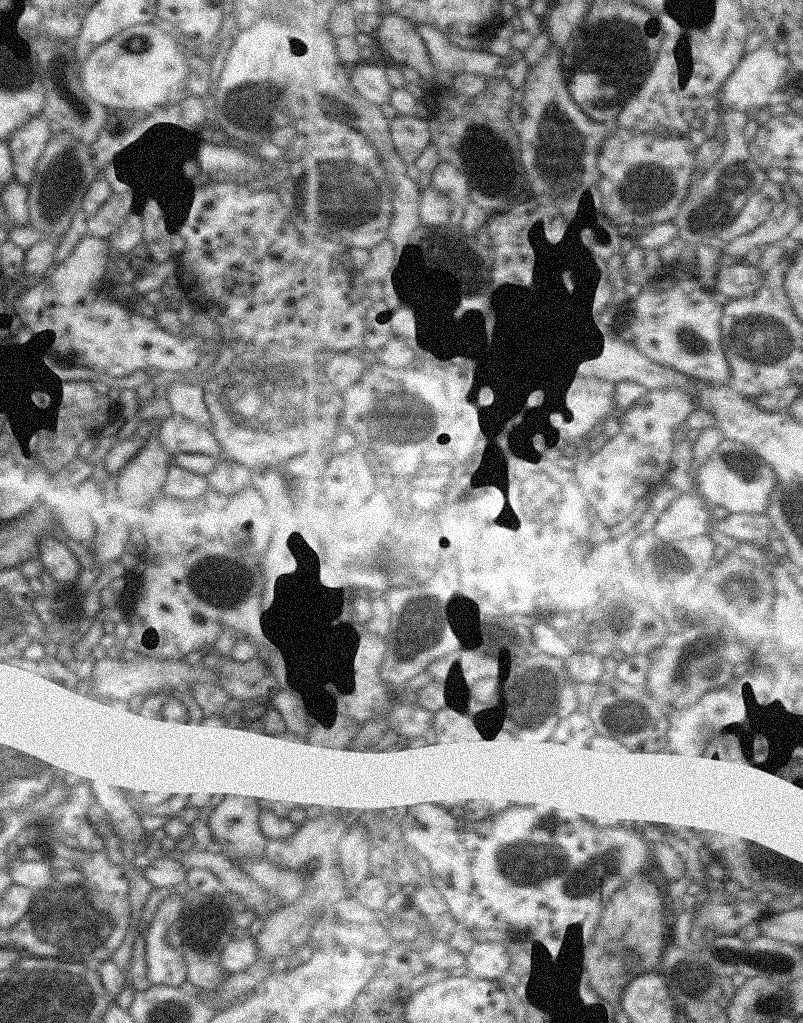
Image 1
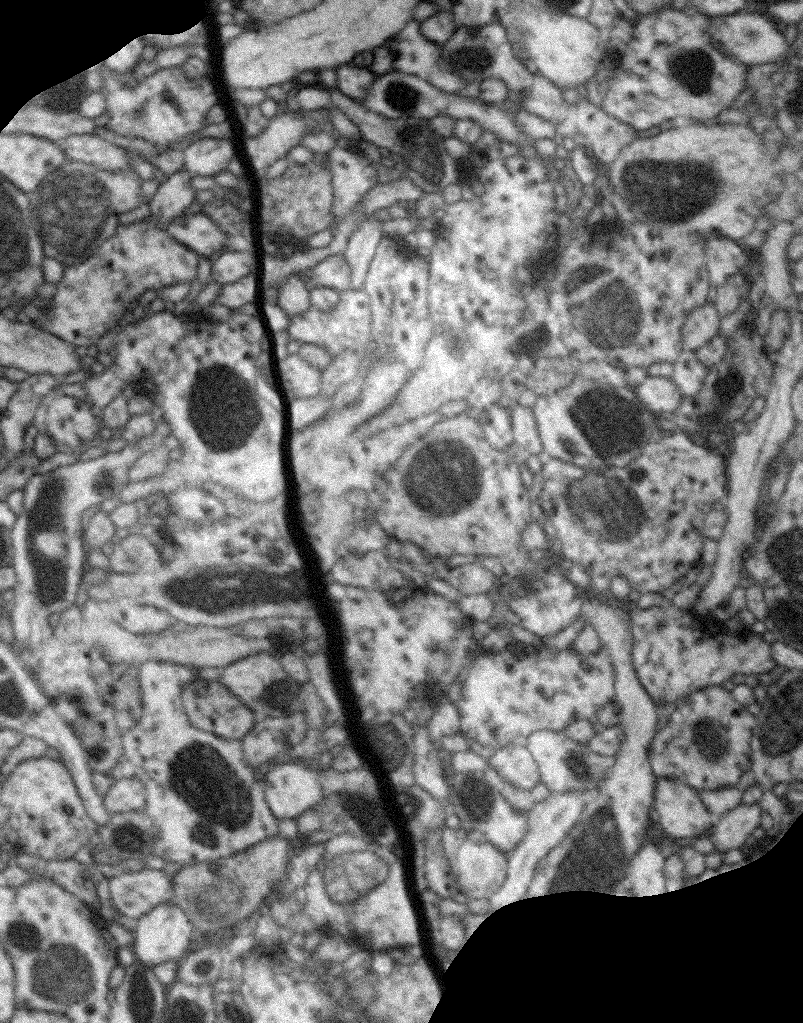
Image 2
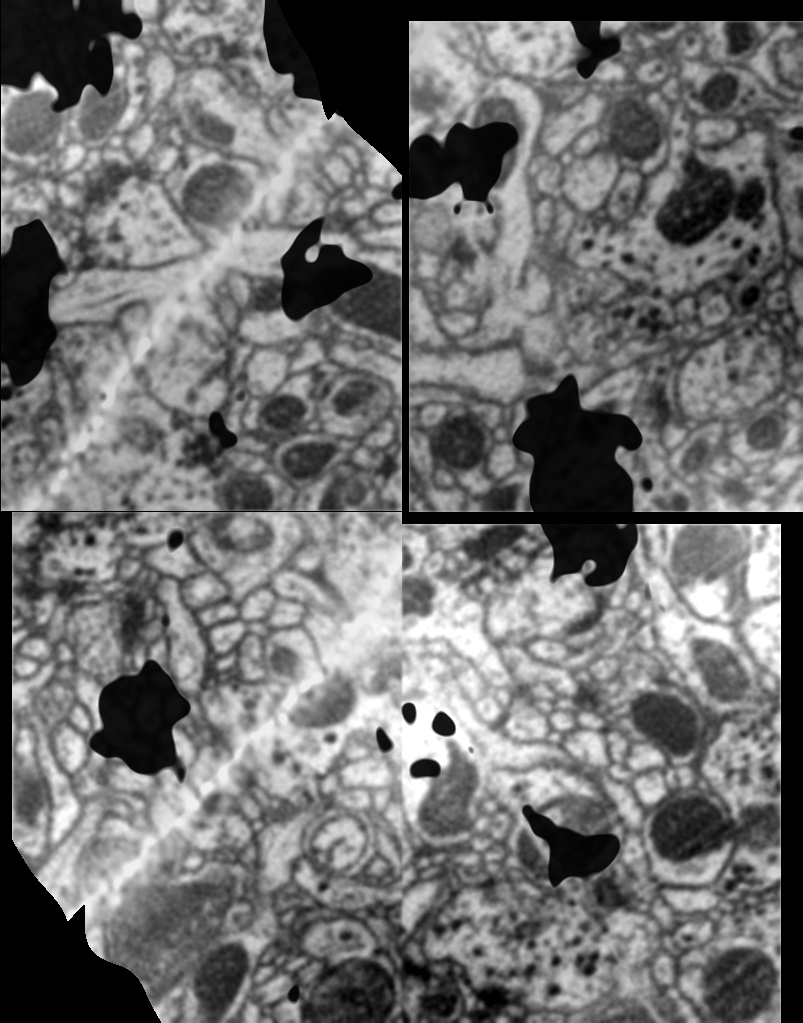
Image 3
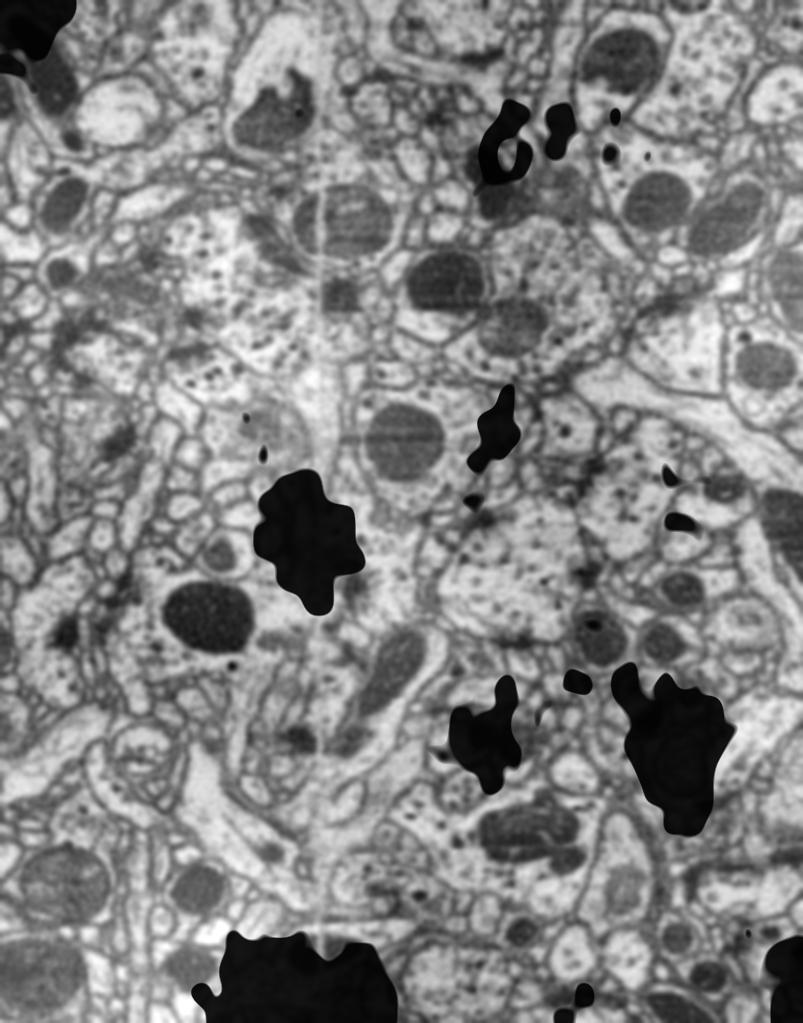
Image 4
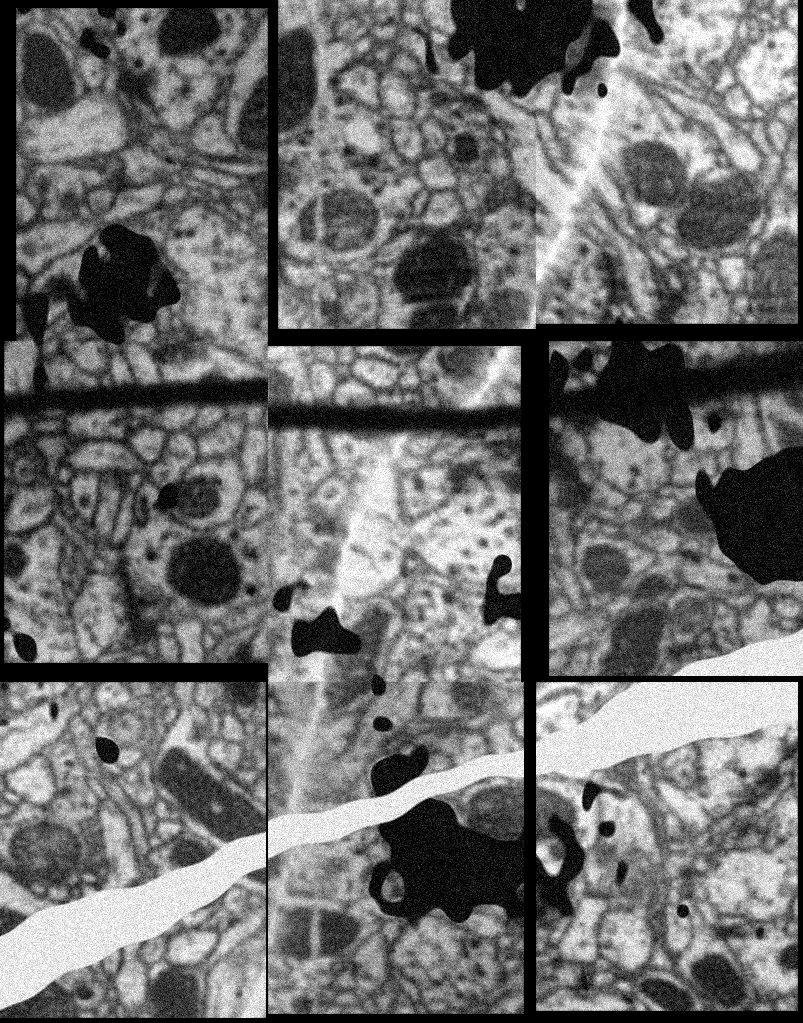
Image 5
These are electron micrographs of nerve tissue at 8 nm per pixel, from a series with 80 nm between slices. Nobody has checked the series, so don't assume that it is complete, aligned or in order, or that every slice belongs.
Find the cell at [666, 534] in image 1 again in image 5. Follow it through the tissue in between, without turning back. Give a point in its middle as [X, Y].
[686, 469]

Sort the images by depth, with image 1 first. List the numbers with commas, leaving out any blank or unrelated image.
1, 3, 4, 2, 5

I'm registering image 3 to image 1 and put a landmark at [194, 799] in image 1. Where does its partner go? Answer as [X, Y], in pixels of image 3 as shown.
[385, 834]

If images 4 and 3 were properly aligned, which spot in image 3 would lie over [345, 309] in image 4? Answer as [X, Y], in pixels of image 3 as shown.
[613, 908]

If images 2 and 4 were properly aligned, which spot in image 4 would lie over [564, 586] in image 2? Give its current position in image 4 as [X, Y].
[557, 404]

